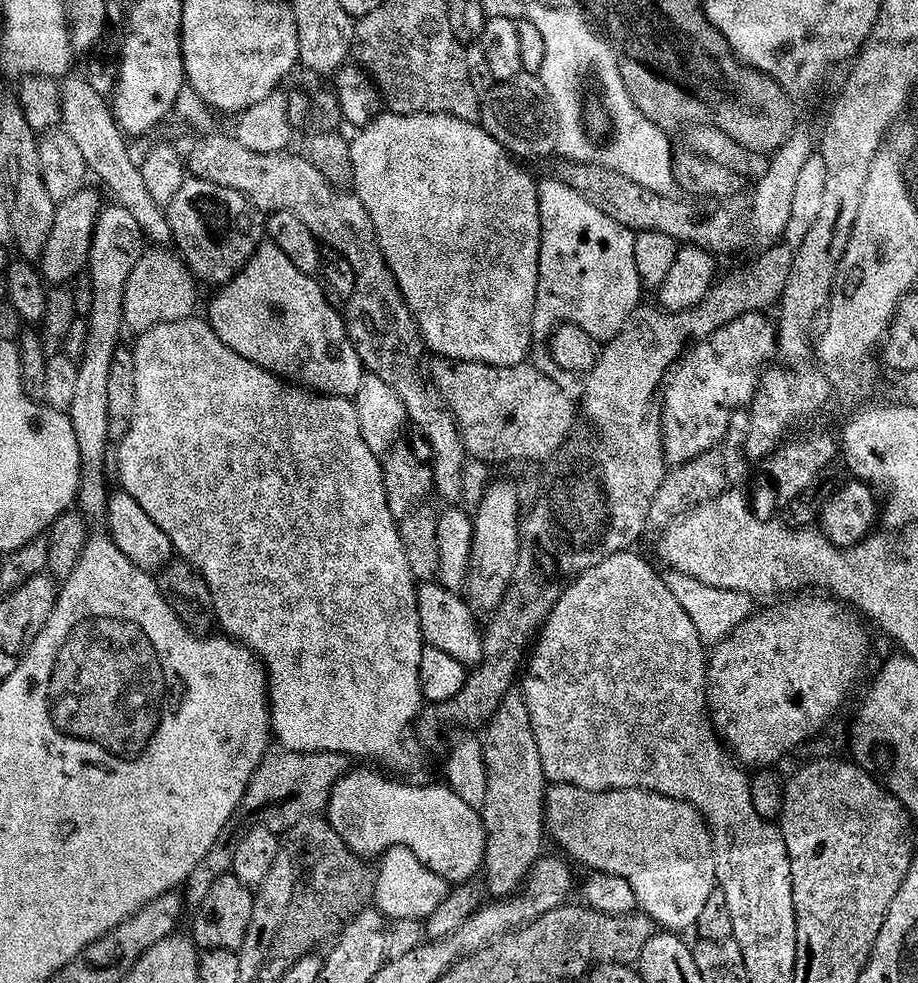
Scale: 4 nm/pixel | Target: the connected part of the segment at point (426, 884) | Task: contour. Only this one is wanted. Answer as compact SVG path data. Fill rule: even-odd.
M394 846L384 853L378 864L374 908L389 921L420 920L424 922L430 914L434 914L434 910L438 910L438 906L442 906L449 891L448 881L434 874L434 870L427 868L406 846Z

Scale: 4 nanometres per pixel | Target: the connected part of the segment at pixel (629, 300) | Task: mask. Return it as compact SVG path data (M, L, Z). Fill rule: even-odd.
M558 178L540 180L540 281L536 306L555 322L573 324L589 335L592 341L608 344L626 326L626 322L641 307L640 295L646 292L638 274L634 258L637 233L631 232L622 222L614 222L602 214L598 206L586 202L578 190L566 186Z

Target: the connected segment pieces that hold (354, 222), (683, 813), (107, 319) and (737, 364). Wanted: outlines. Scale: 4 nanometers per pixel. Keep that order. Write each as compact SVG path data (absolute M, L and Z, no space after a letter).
M232 134L204 136L189 150L188 154L186 152L186 168L197 180L205 180L214 186L222 186L242 194L257 213L259 213L258 211L266 212L265 214L292 212L296 216L300 216L324 244L326 242L332 247L333 253L343 256L350 262L356 275L356 293L353 294L352 302L346 309L348 331L357 345L365 344L366 347L373 348L380 355L382 367L392 368L396 364L396 376L400 379L398 393L408 412L408 420L411 427L416 427L428 439L428 444L432 447L432 456L436 459L436 462L434 461L435 491L437 495L440 494L448 500L446 502L457 501L454 499L460 494L460 484L464 480L464 460L466 461L464 444L460 441L460 429L452 419L451 412L438 399L437 393L432 390L424 392L423 382L412 373L412 364L404 357L420 356L426 352L426 348L422 343L420 330L416 326L412 311L409 310L408 303L404 301L404 295L400 293L400 287L394 274L388 268L387 262L384 261L384 252L380 248L380 241L376 238L374 222L370 218L366 206L362 206L362 202L356 195L348 190L337 190L314 166L310 166L303 156L292 155L291 151L254 154L254 150L246 150L246 146L242 146L242 142L238 142L235 135Z
M552 784L544 798L544 819L547 835L551 839L553 836L577 865L585 864L592 872L618 874L618 878L626 878L626 882L634 886L639 911L646 913L661 929L677 934L683 933L683 928L695 929L698 917L706 906L706 898L717 891L708 821L694 805L687 804L685 800L675 800L657 792L645 792L643 788L591 792L573 784Z
M105 207L99 213L96 233L90 245L92 313L88 316L88 341L84 344L84 357L78 360L78 386L74 389L74 402L70 409L80 451L80 493L77 505L79 511L90 520L103 519L108 509L110 489L106 486L104 459L108 456L108 435L112 432L112 359L116 356L116 343L124 328L123 298L127 280L142 257L140 224L134 222L125 208L111 207Z
M748 312L742 318L734 318L734 322L722 326L722 330L697 344L692 353L684 357L679 368L672 373L663 389L660 408L664 459L669 465L685 464L702 454L717 451L728 432L728 423L731 422L732 415L739 408L747 409L751 405L756 396L756 389L760 387L762 369L769 363L767 360L774 356L774 349L778 344L777 325L773 321L771 324L768 318L763 312Z

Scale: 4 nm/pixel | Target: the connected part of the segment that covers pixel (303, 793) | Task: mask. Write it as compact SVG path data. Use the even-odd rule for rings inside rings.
M272 750L265 756L258 770L252 775L246 794L242 798L239 811L232 816L232 821L222 830L220 840L210 846L210 854L194 866L186 885L186 900L189 905L199 906L206 898L210 886L229 875L234 862L234 850L240 844L242 833L250 828L268 828L277 834L295 829L302 818L321 815L328 807L328 799L337 782L350 768L349 757L339 752L289 752Z

